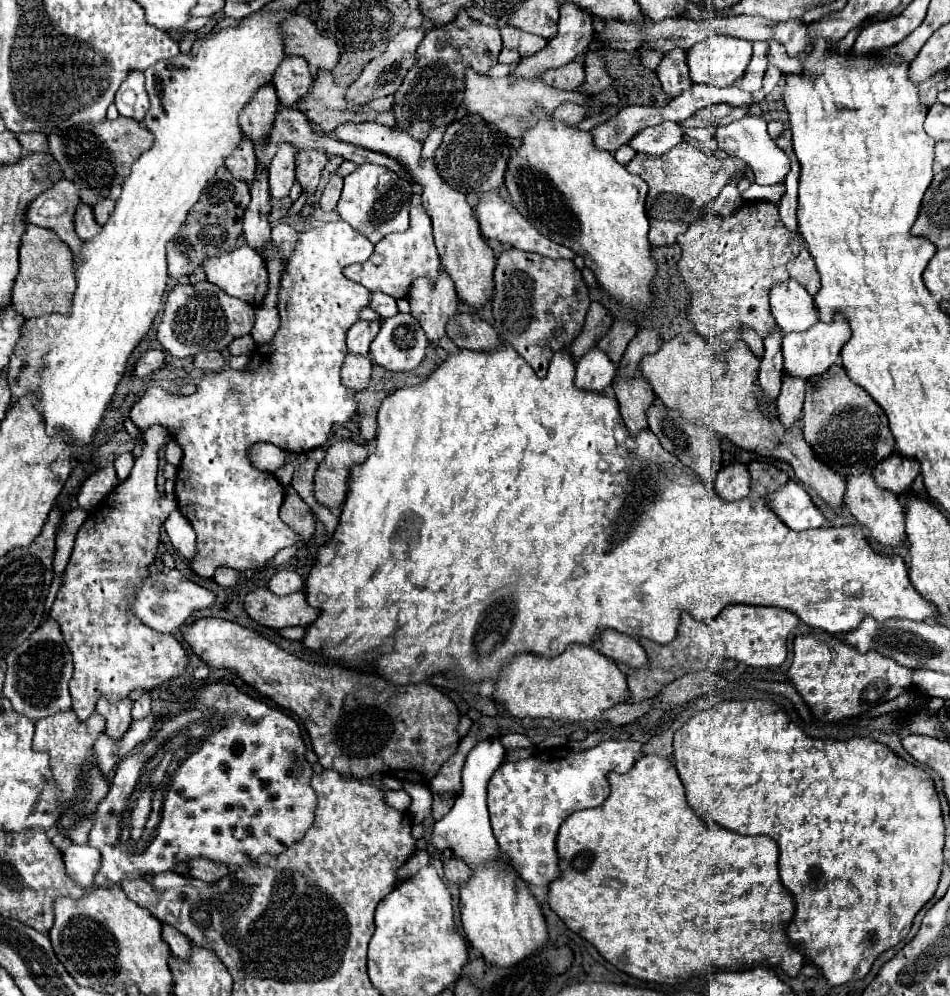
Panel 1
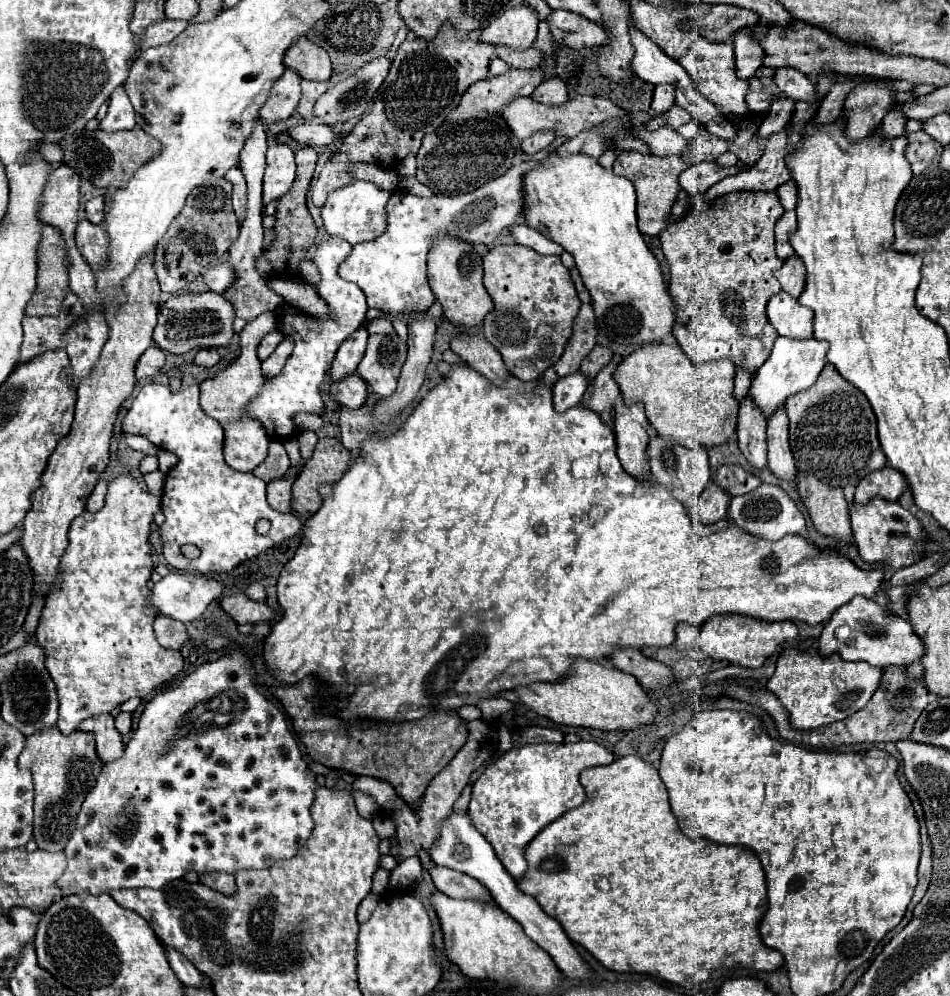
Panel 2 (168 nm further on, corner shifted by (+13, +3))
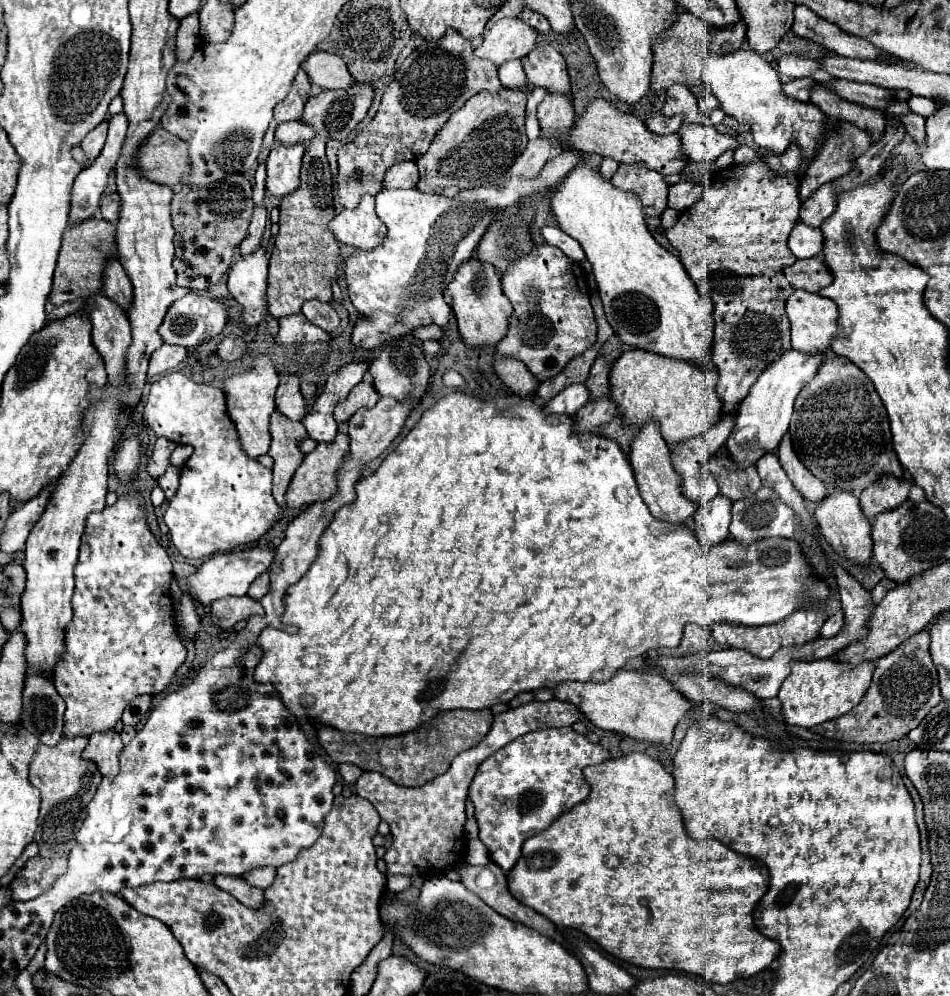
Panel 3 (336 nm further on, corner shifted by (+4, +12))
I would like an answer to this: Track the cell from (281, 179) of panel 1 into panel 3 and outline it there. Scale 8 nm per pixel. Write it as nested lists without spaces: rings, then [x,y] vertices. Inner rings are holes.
[[[277,145],[267,157],[267,191],[275,197],[285,197],[299,187],[303,145]]]

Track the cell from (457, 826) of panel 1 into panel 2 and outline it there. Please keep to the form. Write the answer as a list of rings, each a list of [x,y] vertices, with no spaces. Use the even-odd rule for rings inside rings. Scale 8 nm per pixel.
[[[454,810],[446,820],[442,820],[442,824],[440,824],[440,828],[438,828],[438,838],[436,838],[436,842],[428,848],[428,854],[430,854],[430,858],[432,858],[434,864],[446,866],[446,868],[452,868],[452,870],[458,870],[458,872],[464,872],[464,874],[476,878],[482,886],[486,886],[486,890],[492,894],[494,902],[522,924],[524,932],[526,932],[540,948],[544,948],[544,950],[552,956],[552,960],[558,964],[558,968],[560,968],[566,976],[570,976],[570,978],[588,978],[588,976],[590,976],[586,964],[582,962],[582,958],[580,958],[578,952],[574,950],[574,946],[572,946],[572,942],[568,940],[568,936],[566,936],[566,932],[562,930],[562,926],[560,926],[554,918],[550,918],[546,912],[542,912],[542,910],[540,910],[540,904],[538,904],[530,894],[524,894],[524,892],[518,888],[516,880],[504,870],[502,862],[496,858],[496,854],[494,854],[490,842],[474,828],[474,824],[472,824],[468,812],[458,812],[458,810]]]

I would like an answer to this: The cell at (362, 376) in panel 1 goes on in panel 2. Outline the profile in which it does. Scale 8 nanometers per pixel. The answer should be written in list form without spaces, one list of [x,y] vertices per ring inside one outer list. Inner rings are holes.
[[[356,372],[330,384],[330,396],[342,406],[358,408],[366,400],[366,394],[368,394],[366,382]]]

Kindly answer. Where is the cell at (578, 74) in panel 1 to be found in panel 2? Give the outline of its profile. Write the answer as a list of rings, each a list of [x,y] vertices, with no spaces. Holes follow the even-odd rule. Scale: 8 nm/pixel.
[[[552,76],[548,80],[544,80],[532,94],[534,100],[538,102],[546,102],[546,104],[562,104],[568,100],[568,90],[566,84],[562,82],[562,78]]]

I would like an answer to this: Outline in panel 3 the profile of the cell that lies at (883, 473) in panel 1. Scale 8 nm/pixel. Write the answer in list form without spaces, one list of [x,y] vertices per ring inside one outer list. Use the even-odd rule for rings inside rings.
[[[895,477],[877,479],[859,497],[863,515],[867,519],[873,519],[879,513],[885,513],[885,511],[899,507],[903,501],[907,501],[909,487],[911,487],[911,483],[907,479],[895,479]]]

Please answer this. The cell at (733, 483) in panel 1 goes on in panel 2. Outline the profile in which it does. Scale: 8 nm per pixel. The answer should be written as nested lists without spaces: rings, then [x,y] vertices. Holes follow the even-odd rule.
[[[708,484],[706,490],[702,490],[700,494],[700,500],[698,500],[698,506],[694,506],[690,510],[692,514],[692,520],[696,524],[714,524],[718,520],[722,520],[726,516],[726,508],[730,504],[732,496],[722,490],[718,484]]]

